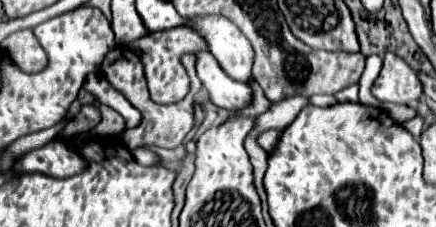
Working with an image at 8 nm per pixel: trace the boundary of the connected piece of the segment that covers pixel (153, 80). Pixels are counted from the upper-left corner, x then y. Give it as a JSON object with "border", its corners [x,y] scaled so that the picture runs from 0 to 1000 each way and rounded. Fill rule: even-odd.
{"border":[[[406,123],[406,132],[378,132],[378,141],[351,141],[323,176],[310,176],[300,194],[291,194],[300,220],[314,220],[314,238],[323,238],[323,264],[333,282],[333,326],[337,326],[337,361],[342,361],[342,405],[351,449],[360,458],[397,458],[411,449],[415,432],[429,423],[433,405],[433,335],[424,317],[424,300],[411,273],[411,247],[424,229],[452,229],[452,220],[475,220],[470,185],[443,150],[438,132],[424,123]]]}

